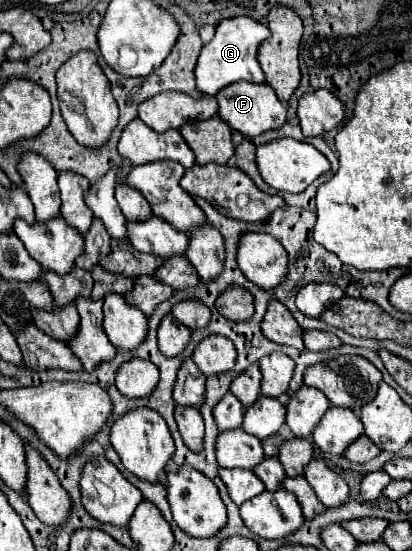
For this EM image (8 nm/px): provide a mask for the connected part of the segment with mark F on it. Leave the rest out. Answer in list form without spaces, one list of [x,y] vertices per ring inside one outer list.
[[[240,80],[220,90],[216,100],[220,104],[218,114],[222,116],[222,120],[226,120],[230,128],[242,132],[246,138],[254,138],[268,130],[278,130],[286,122],[286,106],[276,98],[276,92],[268,84],[252,84],[252,82]]]

